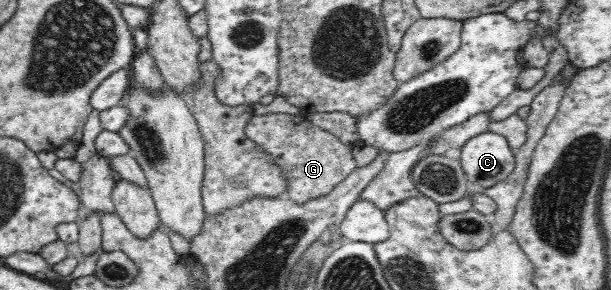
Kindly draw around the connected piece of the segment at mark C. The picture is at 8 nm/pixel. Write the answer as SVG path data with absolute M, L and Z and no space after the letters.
M484 132L472 136L462 147L461 166L473 189L494 187L514 169L514 153L504 136Z

